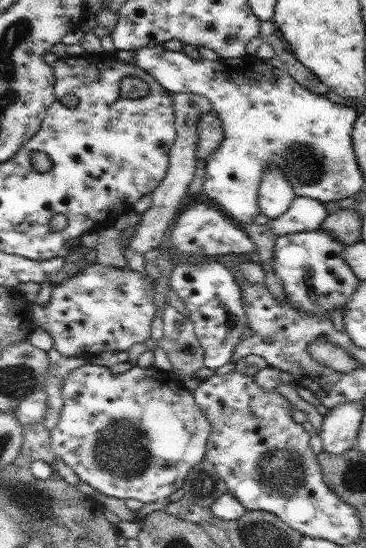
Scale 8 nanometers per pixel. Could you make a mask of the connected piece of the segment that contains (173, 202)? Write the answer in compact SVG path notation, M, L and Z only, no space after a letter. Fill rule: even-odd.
M173 93L171 99L174 105L176 139L170 150L169 166L166 176L160 185L152 192L152 206L141 214L139 228L129 240L128 246L140 253L162 246L167 241L166 230L170 220L180 207L180 201L188 195L188 186L192 183L196 169L196 142L198 142L198 120L204 112L212 110L212 105L200 95L192 93Z

